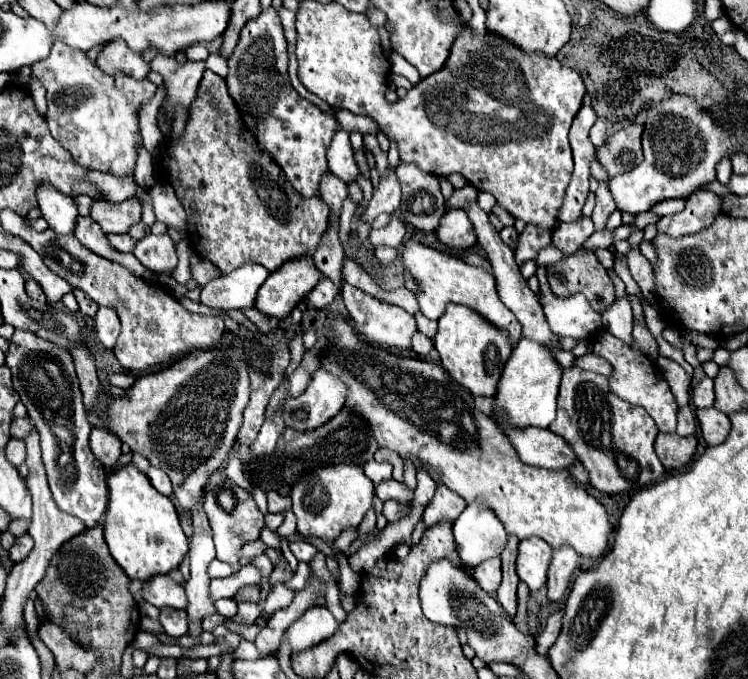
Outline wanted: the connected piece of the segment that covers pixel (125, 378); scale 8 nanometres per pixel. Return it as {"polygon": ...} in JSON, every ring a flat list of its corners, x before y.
{"polygon":[[112,373,109,376,109,381,112,386,116,386,122,388,123,390,127,390,134,384,135,377,131,373]]}

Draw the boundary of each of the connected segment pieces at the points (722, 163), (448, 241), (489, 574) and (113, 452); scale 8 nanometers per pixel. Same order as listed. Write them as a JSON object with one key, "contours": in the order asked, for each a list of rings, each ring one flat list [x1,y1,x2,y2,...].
{"contours":[[[724,157,724,159,720,159,718,165,716,165,716,179,718,179,720,183,728,183,730,175,732,175,732,165,730,165,730,159]],[[448,209,442,215,440,225,434,229,434,233,440,239,440,243,454,249,470,249,476,243,476,233,472,229,472,223,466,211,462,209]],[[500,557,488,559,488,563,482,563,480,567,476,567,474,573,472,573,472,577,478,581,478,585,480,585,486,593,496,593,496,589,500,587,500,579,502,579]],[[94,427,90,433,90,449,104,463,104,467,112,469,120,457,120,439,104,427]]]}

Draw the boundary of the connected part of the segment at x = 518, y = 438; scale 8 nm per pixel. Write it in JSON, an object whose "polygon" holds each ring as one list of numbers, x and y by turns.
{"polygon":[[494,417,498,427,504,427,504,433,516,447,520,459,528,465,538,465,554,471,570,469,578,463,578,457,570,449,570,445,550,429,540,427,526,427,526,429,512,429,506,427,498,417]]}

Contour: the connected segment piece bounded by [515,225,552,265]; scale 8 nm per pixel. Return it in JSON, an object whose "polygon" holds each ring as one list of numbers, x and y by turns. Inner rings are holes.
{"polygon":[[526,225,526,229,519,235,518,246,516,247,516,263,524,263,528,259,536,259,538,251,548,247,552,243,550,231,536,231,536,227]]}

